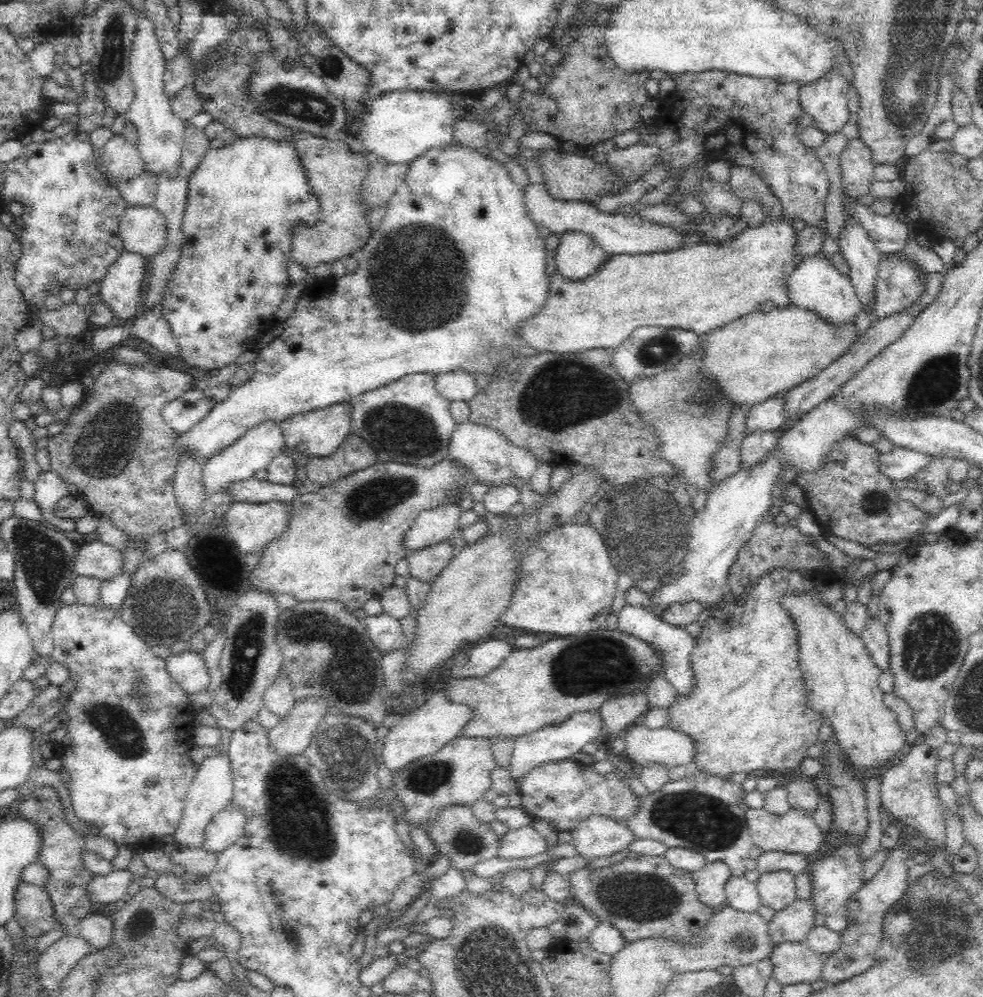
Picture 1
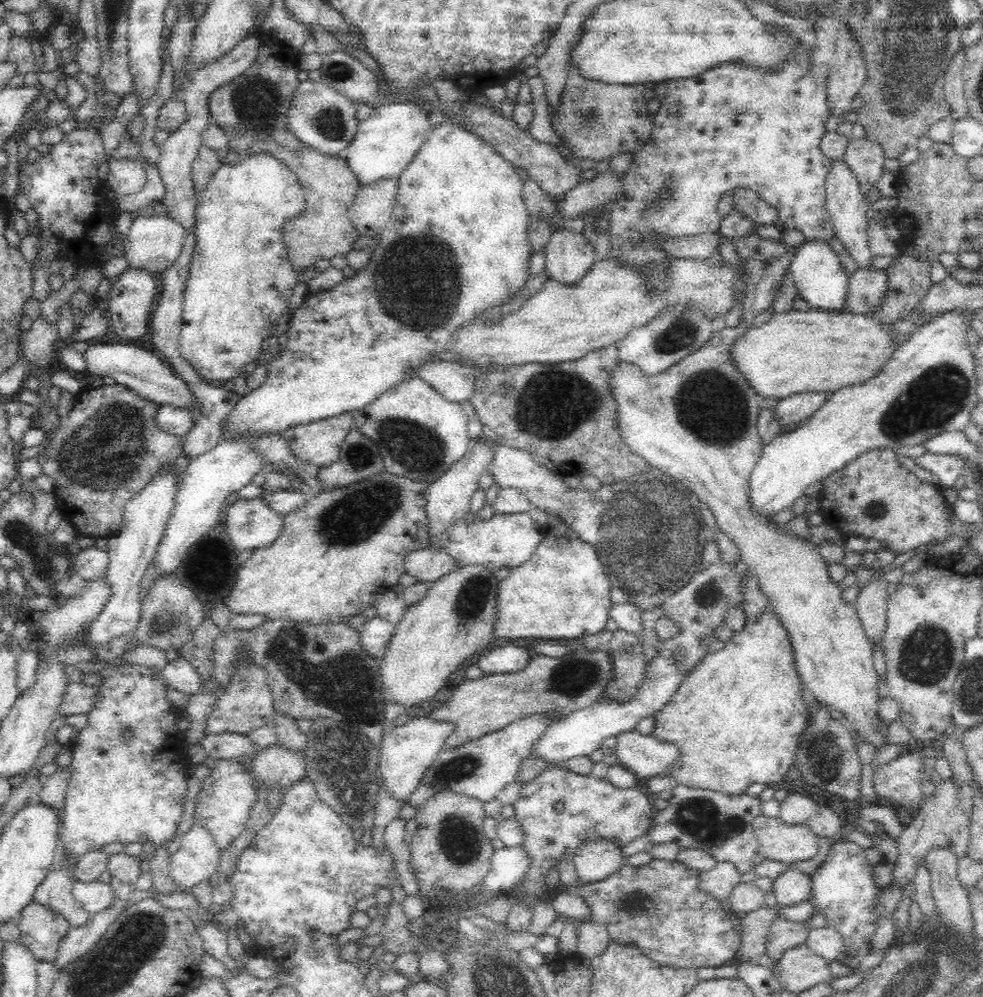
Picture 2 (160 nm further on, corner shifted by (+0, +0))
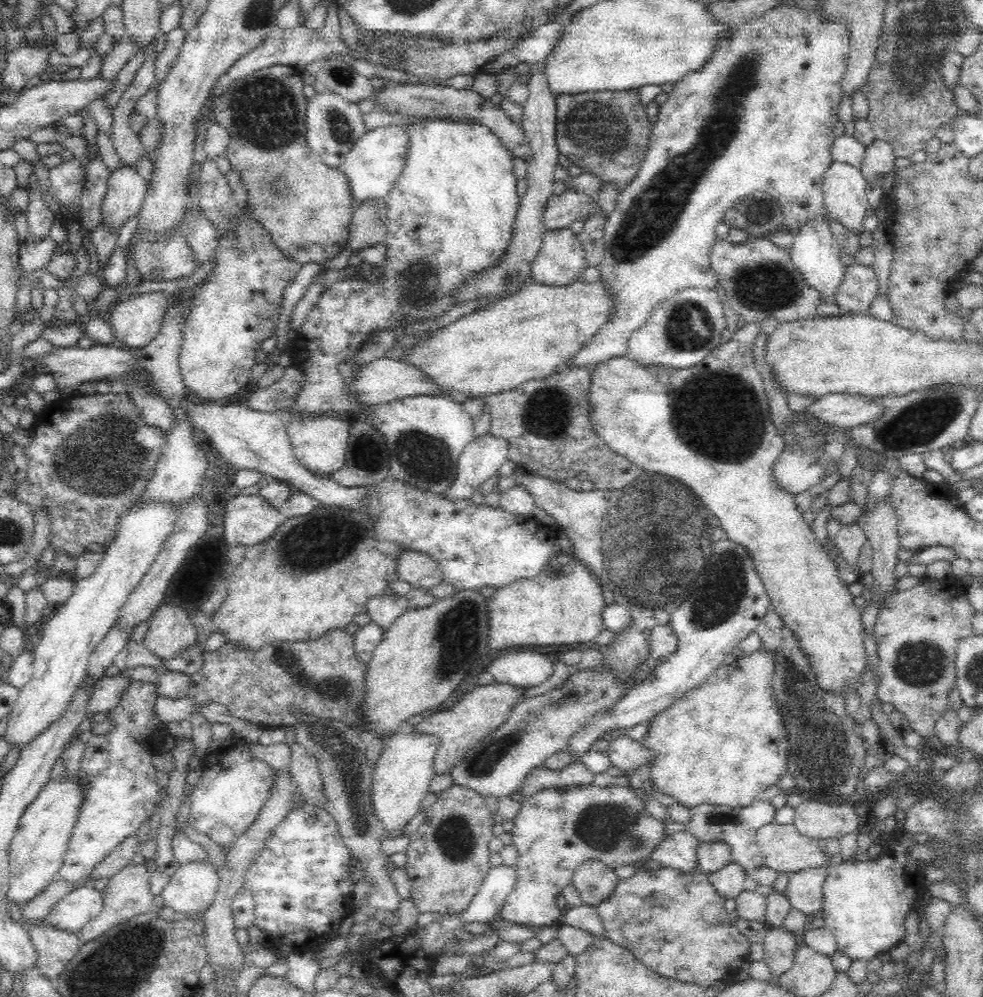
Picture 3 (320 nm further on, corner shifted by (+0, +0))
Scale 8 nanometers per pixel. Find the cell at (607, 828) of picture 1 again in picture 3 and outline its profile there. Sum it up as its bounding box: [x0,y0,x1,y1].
[571,859,618,907]

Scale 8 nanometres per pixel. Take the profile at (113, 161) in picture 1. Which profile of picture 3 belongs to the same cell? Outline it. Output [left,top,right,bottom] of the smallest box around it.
[102,165,148,230]

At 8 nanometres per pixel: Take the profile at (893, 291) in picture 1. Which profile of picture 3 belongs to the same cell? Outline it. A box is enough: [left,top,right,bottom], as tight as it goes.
[835,264,879,314]

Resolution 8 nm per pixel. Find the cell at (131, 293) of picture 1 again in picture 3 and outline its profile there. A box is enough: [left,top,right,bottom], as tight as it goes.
[110,292,168,349]

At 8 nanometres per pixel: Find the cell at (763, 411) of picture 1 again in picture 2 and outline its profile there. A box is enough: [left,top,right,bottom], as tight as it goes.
[771,392,829,429]

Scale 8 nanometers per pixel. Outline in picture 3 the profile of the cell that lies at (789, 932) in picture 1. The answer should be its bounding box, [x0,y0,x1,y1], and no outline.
[763,927,798,978]

